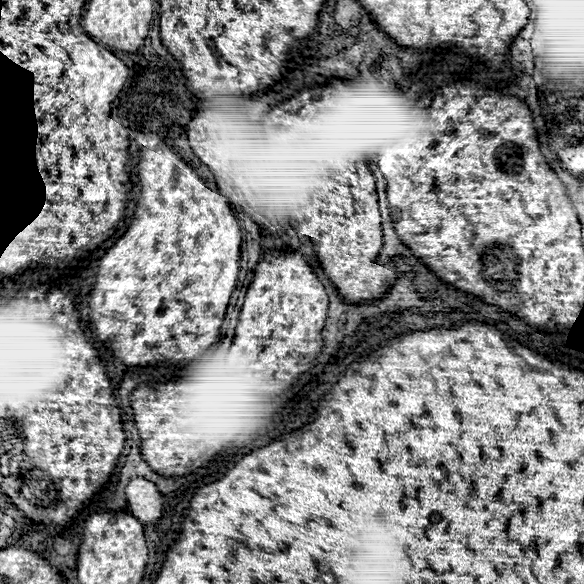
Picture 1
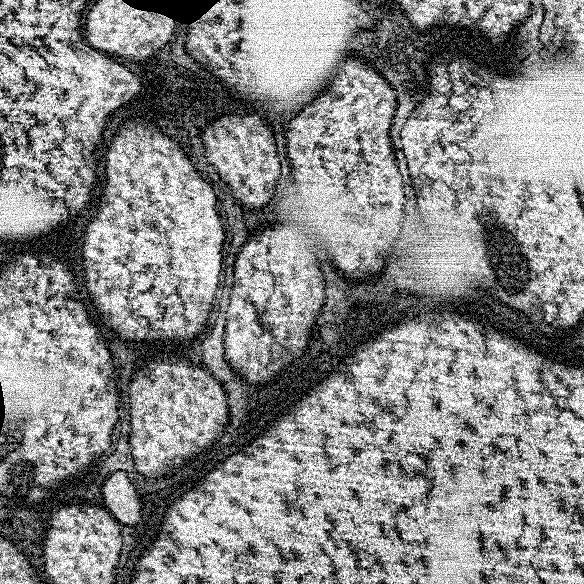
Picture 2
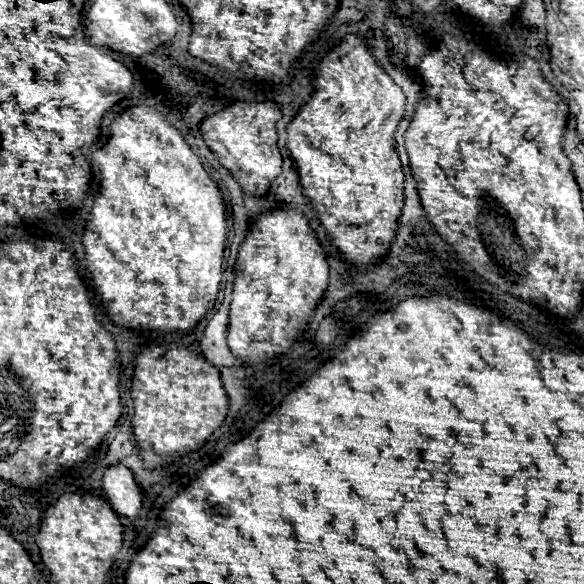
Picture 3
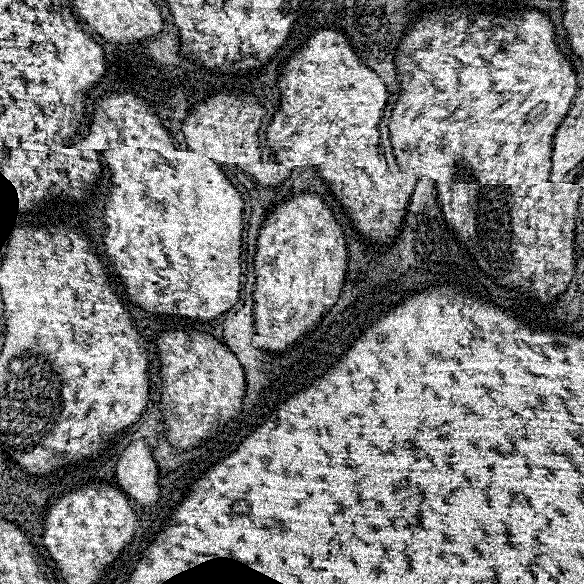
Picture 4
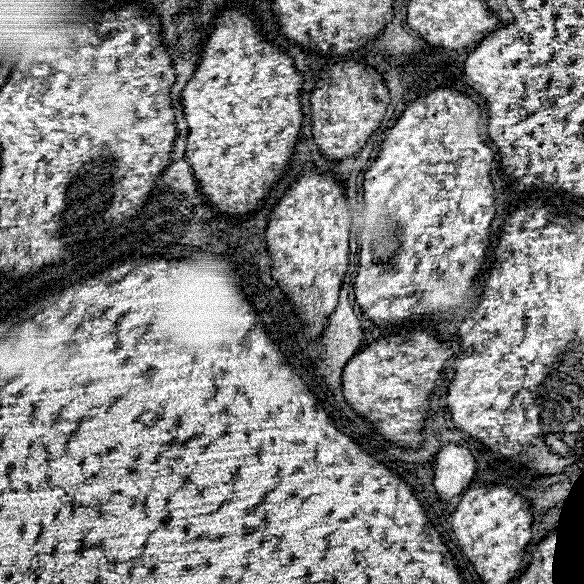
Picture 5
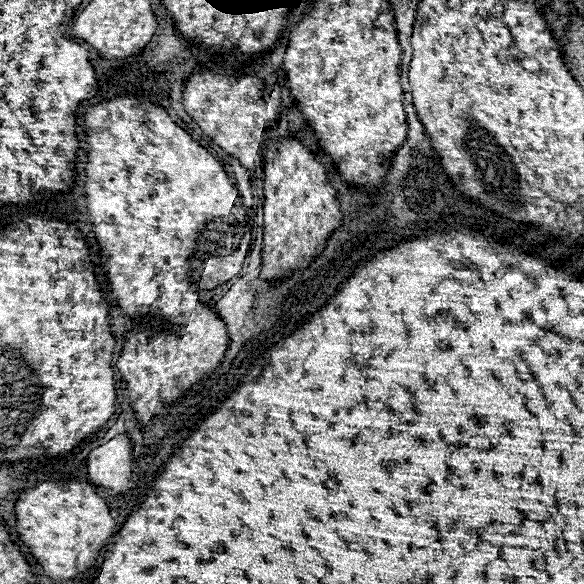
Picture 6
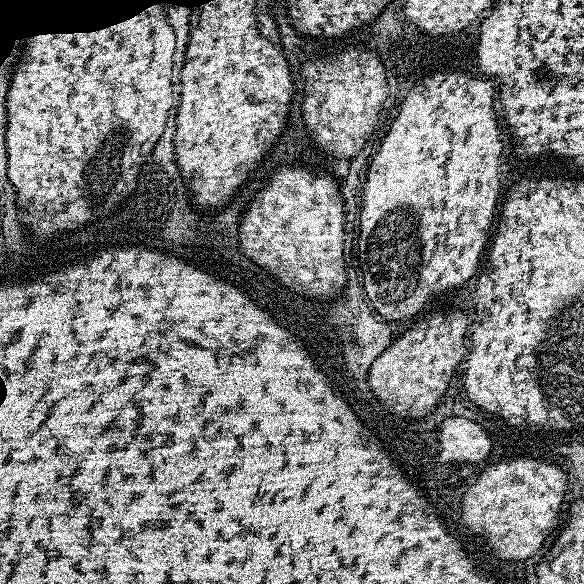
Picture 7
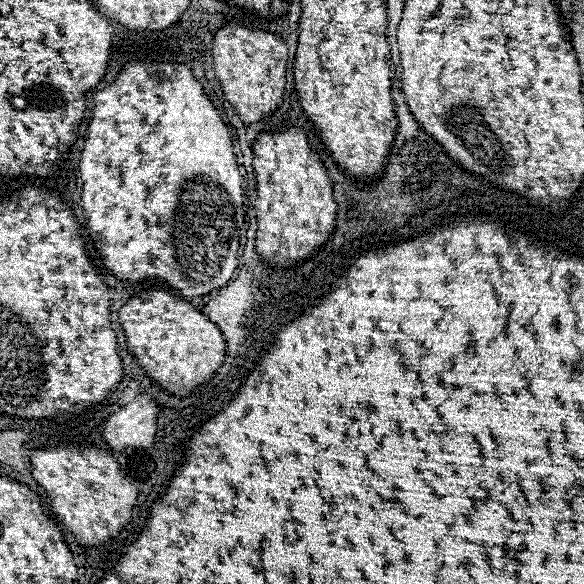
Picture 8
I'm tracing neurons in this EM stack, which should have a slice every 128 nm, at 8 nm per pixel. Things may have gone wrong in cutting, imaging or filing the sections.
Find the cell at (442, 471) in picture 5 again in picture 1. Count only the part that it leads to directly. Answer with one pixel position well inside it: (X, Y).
(144, 500)

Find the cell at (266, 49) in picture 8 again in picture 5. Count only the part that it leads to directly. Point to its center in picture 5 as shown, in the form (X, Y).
(348, 100)

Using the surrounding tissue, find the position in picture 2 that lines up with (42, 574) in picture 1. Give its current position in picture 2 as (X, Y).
(10, 568)

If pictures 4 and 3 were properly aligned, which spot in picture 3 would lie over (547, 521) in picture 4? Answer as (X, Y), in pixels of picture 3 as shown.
(534, 544)

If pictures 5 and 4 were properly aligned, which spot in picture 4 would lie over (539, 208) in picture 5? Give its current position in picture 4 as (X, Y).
(57, 209)

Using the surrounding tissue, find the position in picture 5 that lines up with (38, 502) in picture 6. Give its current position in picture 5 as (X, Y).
(514, 502)

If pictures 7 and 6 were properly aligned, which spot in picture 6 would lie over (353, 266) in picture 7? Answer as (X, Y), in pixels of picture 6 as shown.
(260, 220)

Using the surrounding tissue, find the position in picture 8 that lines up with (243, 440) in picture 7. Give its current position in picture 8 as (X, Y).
(340, 446)

